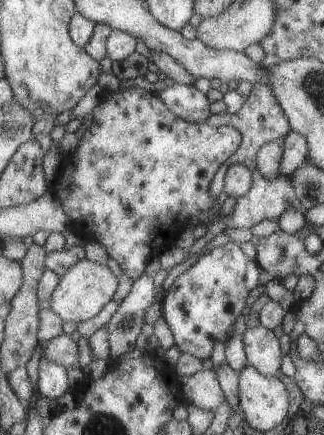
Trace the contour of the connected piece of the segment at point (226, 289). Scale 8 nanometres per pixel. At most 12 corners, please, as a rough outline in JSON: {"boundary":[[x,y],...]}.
{"boundary":[[231,240],[161,306],[181,354],[228,343],[263,269]]}

